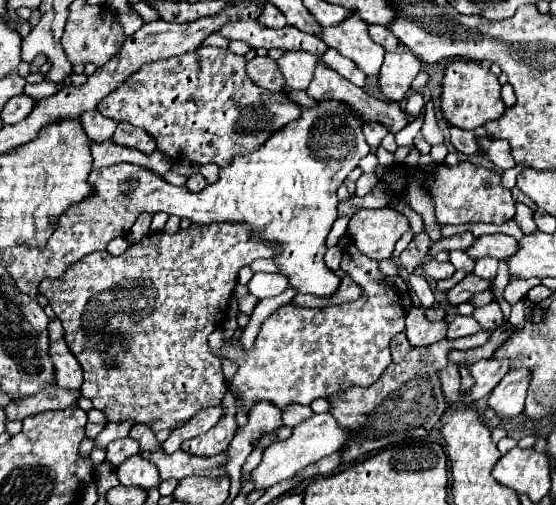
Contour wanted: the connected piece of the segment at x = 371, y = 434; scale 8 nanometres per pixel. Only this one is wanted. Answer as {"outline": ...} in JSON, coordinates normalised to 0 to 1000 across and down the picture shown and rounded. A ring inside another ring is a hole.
{"outline":[[[862,655],[854,663],[840,663],[833,671],[797,671],[772,687],[743,687],[728,659],[718,659],[703,675],[707,719],[689,735],[678,758],[667,766],[631,766],[613,774],[610,782],[592,786],[595,822],[610,834],[613,846],[628,850],[628,873],[613,889],[617,913],[635,917],[671,893],[685,893],[707,877],[718,877],[736,865],[768,861],[793,830],[804,810],[804,790],[797,786],[797,770],[790,762],[790,731],[800,731],[811,691],[854,691],[869,683],[883,667],[879,655]]]}

